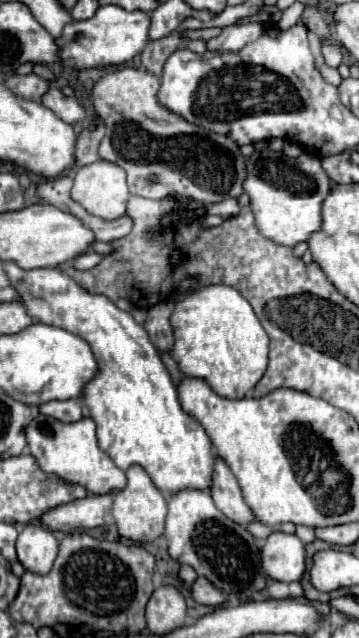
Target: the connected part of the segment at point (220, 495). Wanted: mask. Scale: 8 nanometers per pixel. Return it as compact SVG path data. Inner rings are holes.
M216 457L216 465L214 465L214 473L212 473L212 489L208 493L212 495L216 507L228 519L232 519L240 525L246 525L246 523L254 521L254 515L252 515L250 507L242 499L236 477L232 475L228 465L220 457Z

